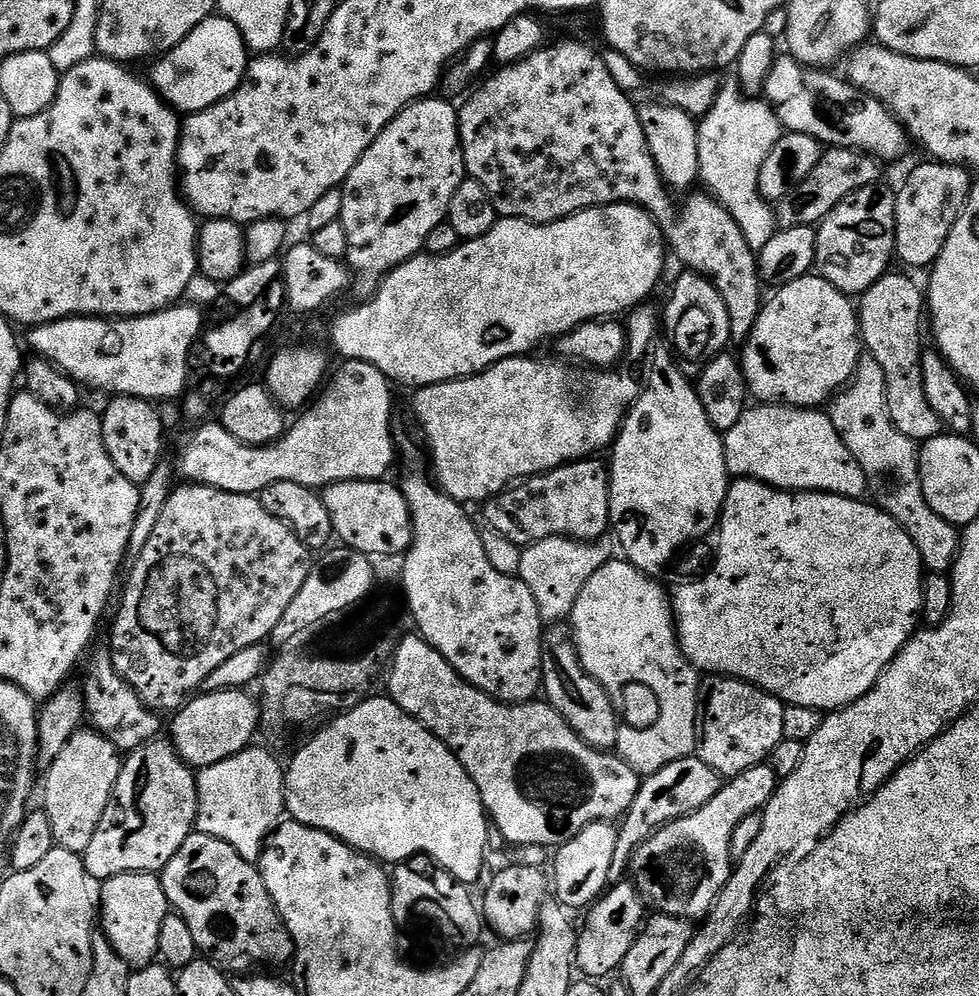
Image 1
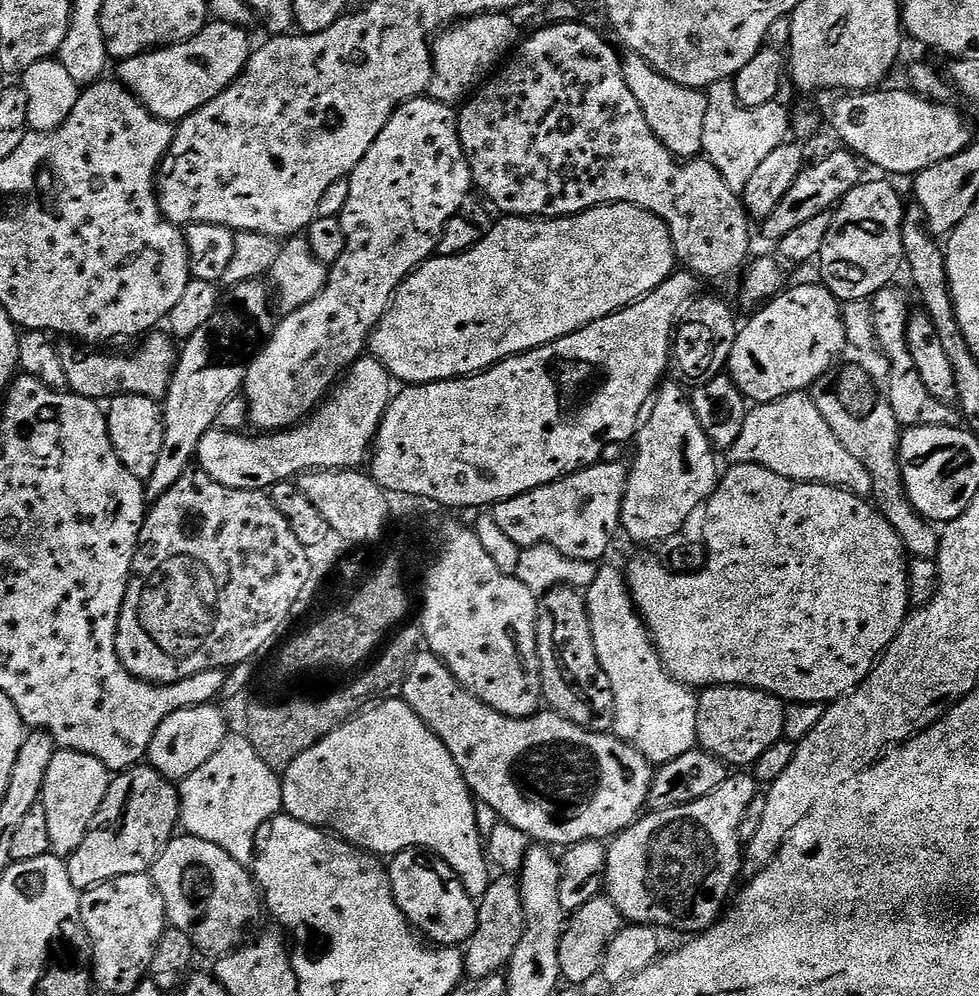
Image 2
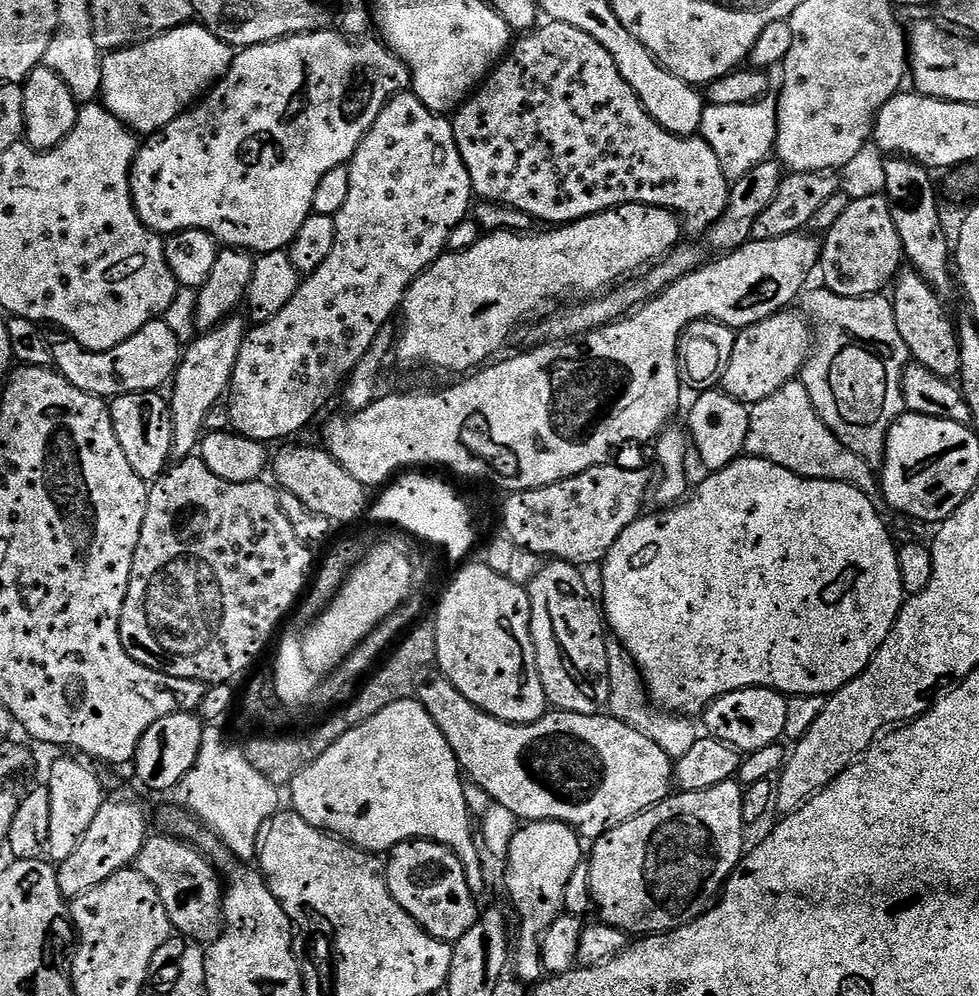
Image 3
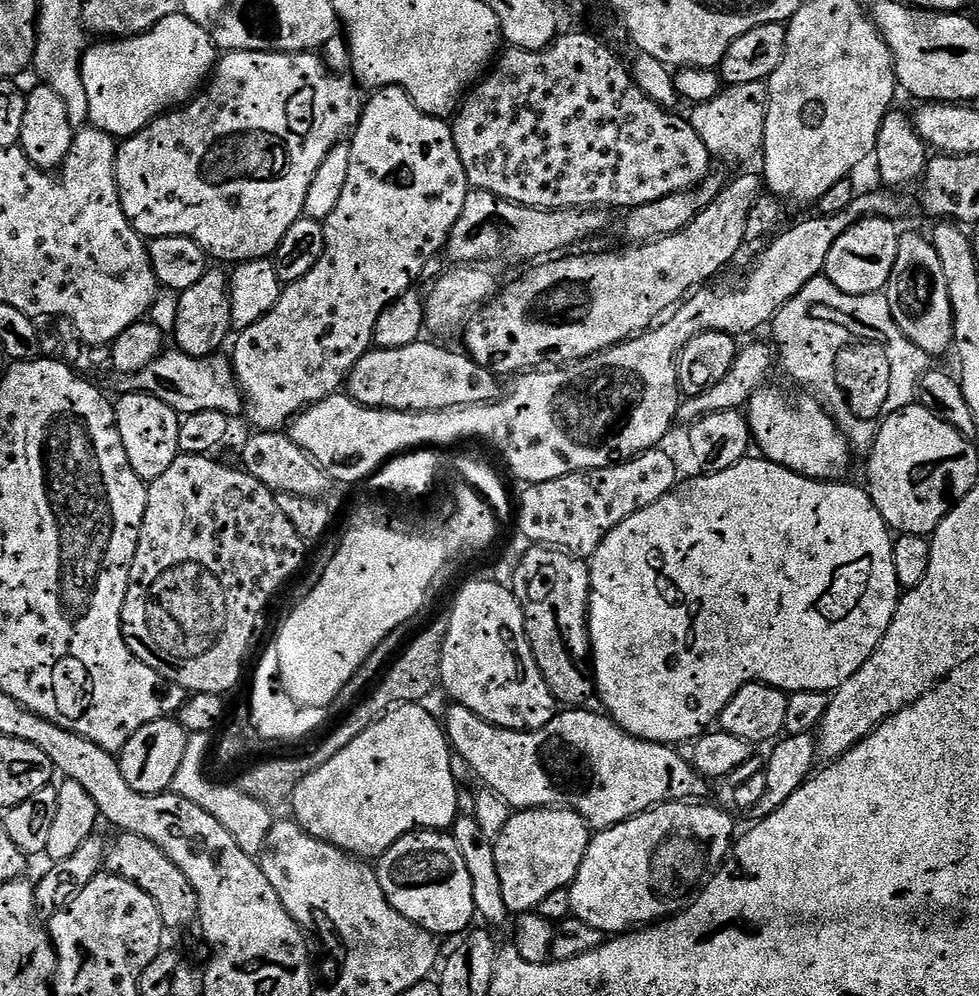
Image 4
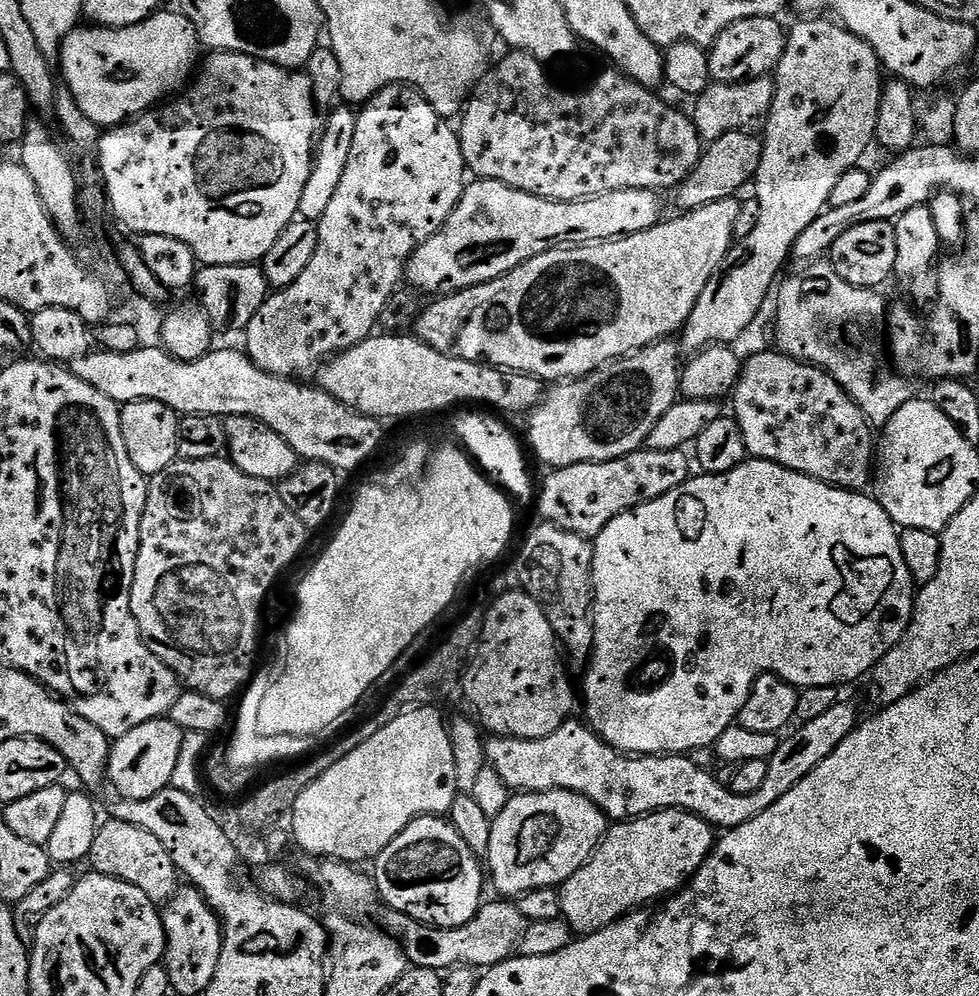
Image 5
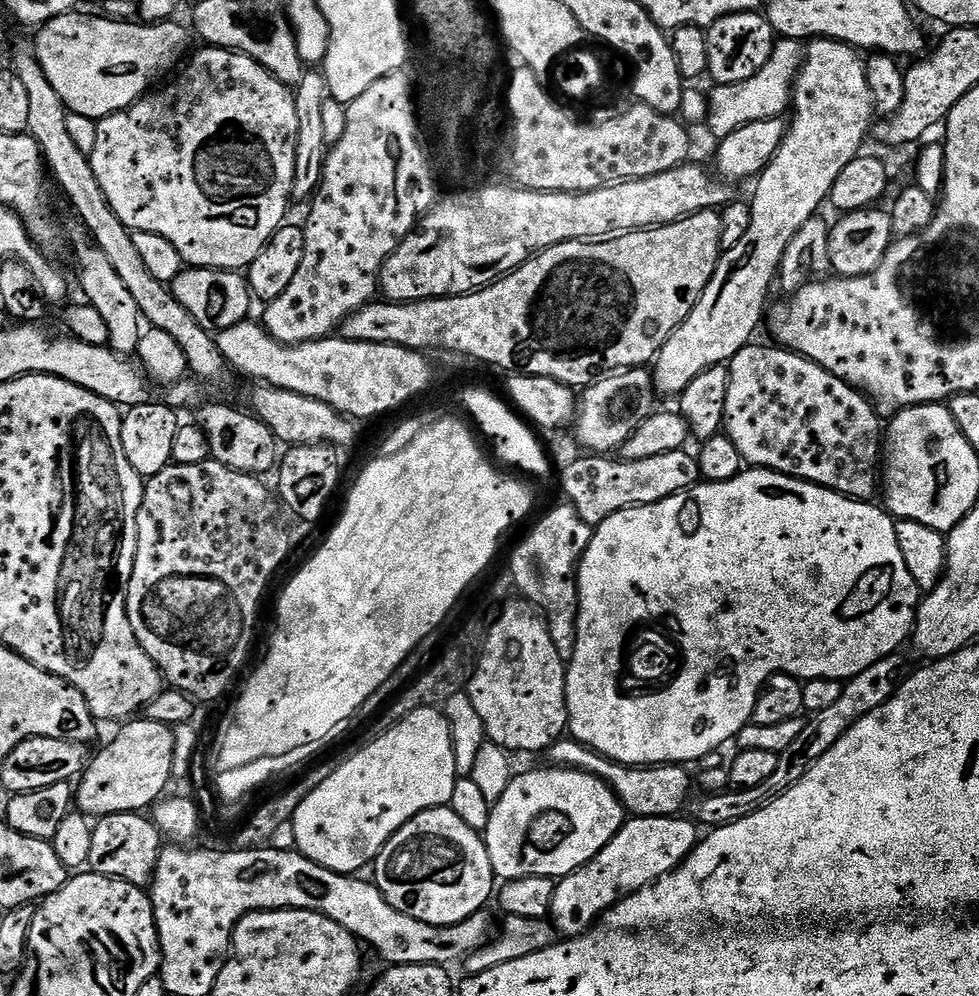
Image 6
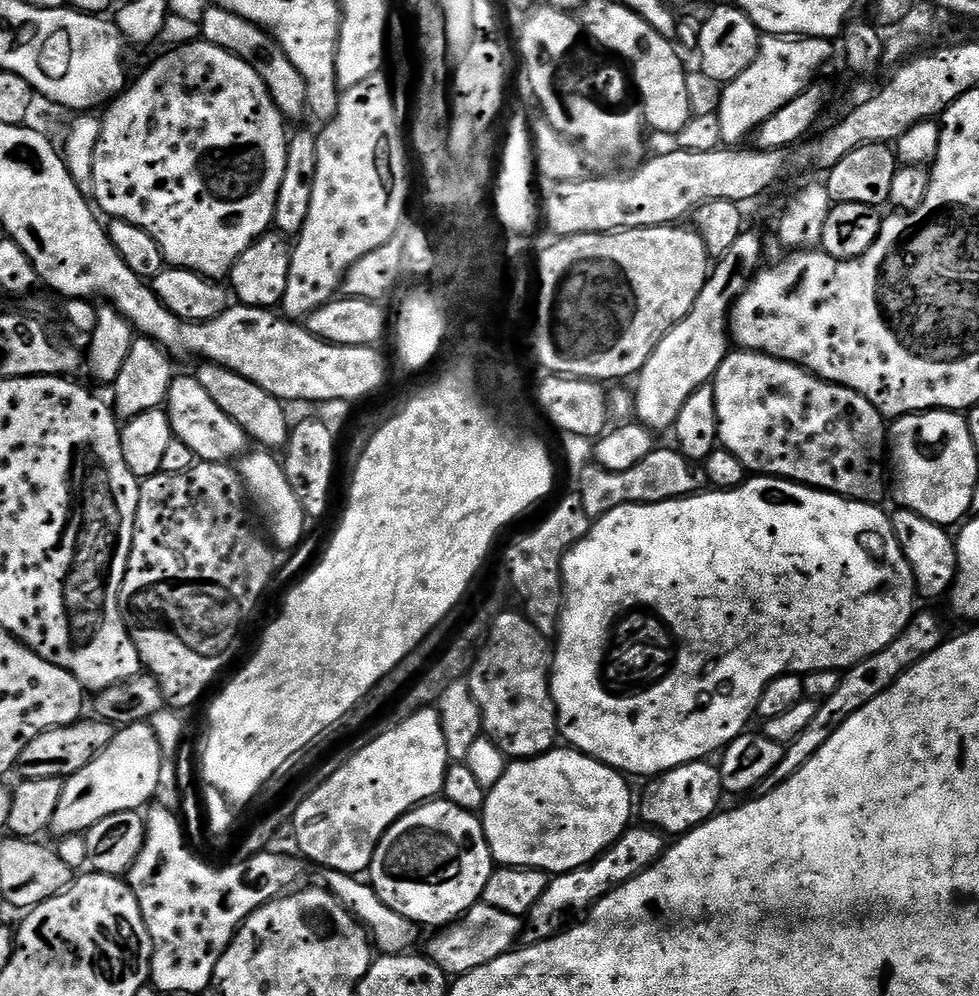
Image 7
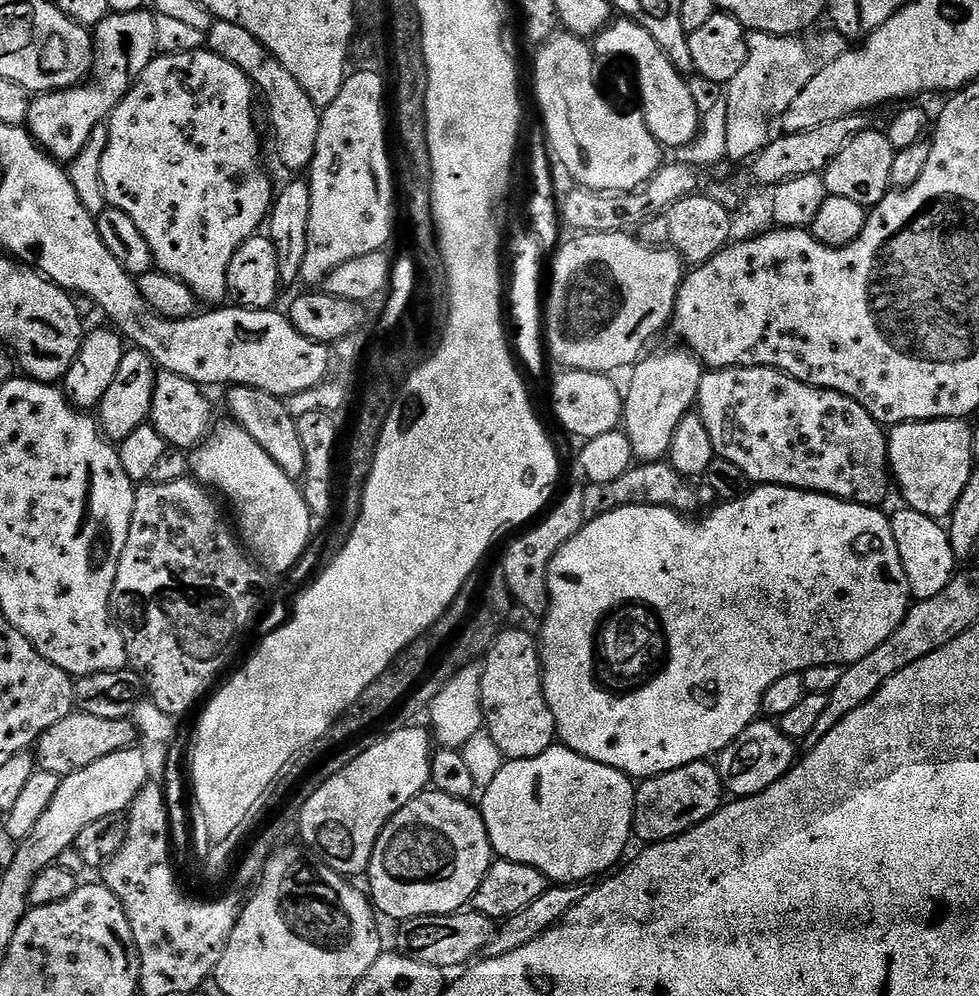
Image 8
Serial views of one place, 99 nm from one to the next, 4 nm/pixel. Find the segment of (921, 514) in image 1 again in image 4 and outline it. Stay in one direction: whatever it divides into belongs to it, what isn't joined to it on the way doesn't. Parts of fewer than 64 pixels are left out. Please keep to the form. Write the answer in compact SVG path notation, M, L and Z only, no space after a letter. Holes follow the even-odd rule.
M823 274L806 282L806 286L786 302L786 306L779 308L770 331L776 339L775 351L779 359L780 356L784 359L785 370L819 397L857 449L871 449L880 424L917 399L920 379L930 371L926 350L918 350L918 346L898 330L898 322L894 322L894 314L890 314L890 302L884 292L851 296L838 290L838 286Z

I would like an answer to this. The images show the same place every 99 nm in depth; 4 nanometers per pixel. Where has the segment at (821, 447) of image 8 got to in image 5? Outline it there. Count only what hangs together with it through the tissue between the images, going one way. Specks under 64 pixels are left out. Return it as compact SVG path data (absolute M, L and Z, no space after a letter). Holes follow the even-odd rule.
M779 350L772 352L756 352L752 357L743 361L740 370L740 380L736 383L735 389L730 397L730 403L734 411L734 419L742 430L742 438L746 442L746 450L749 457L757 460L769 460L783 468L789 468L791 472L801 472L804 476L809 476L815 480L821 480L823 484L832 484L836 488L846 488L850 492L864 492L869 487L873 479L874 471L874 432L873 425L868 423L868 419L862 414L862 410L846 394L828 372L823 372L821 368L816 368L812 364L804 364L800 360L795 360L793 356L785 356Z

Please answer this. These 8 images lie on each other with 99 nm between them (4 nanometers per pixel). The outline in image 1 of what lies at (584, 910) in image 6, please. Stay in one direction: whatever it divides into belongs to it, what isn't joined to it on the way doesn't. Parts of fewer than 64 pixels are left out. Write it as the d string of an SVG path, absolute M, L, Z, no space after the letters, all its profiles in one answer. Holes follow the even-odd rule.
M771 763L759 764L721 783L718 794L714 794L714 798L710 798L710 802L706 802L702 810L694 810L682 818L672 820L669 824L663 824L662 827L655 829L650 839L642 842L639 850L632 855L630 865L631 879L645 905L653 913L661 916L677 916L678 919L689 922L703 921L715 906L718 894L722 886L726 886L734 867L734 857L730 850L730 838L734 834L734 826L738 826L738 822L746 818L746 814L763 810L776 792L777 783L778 777Z

